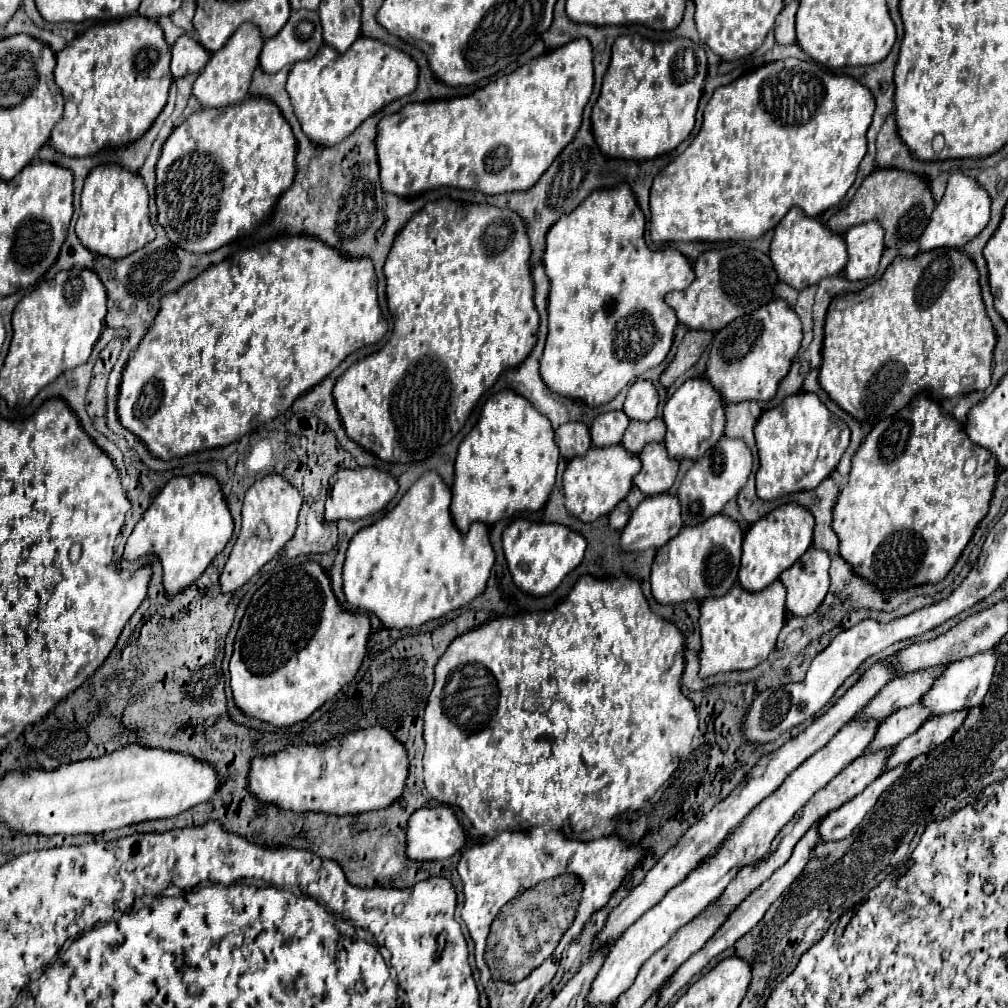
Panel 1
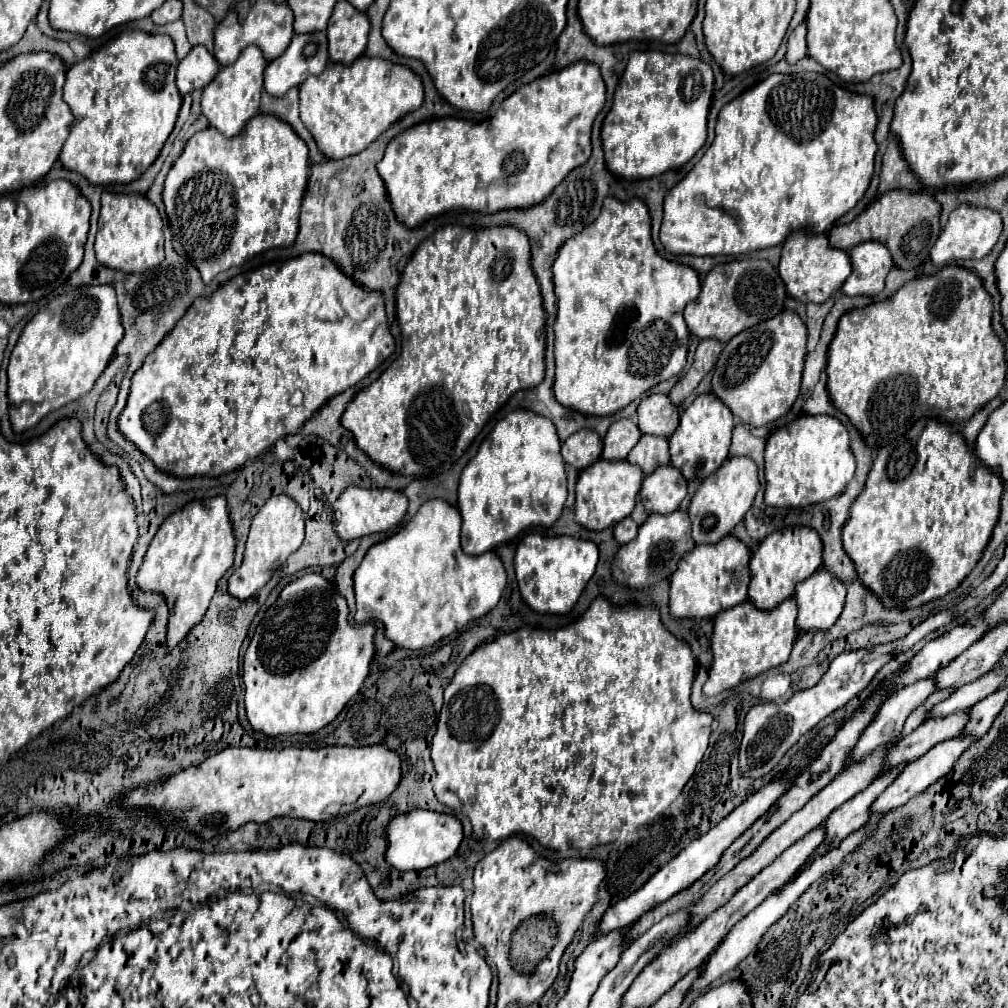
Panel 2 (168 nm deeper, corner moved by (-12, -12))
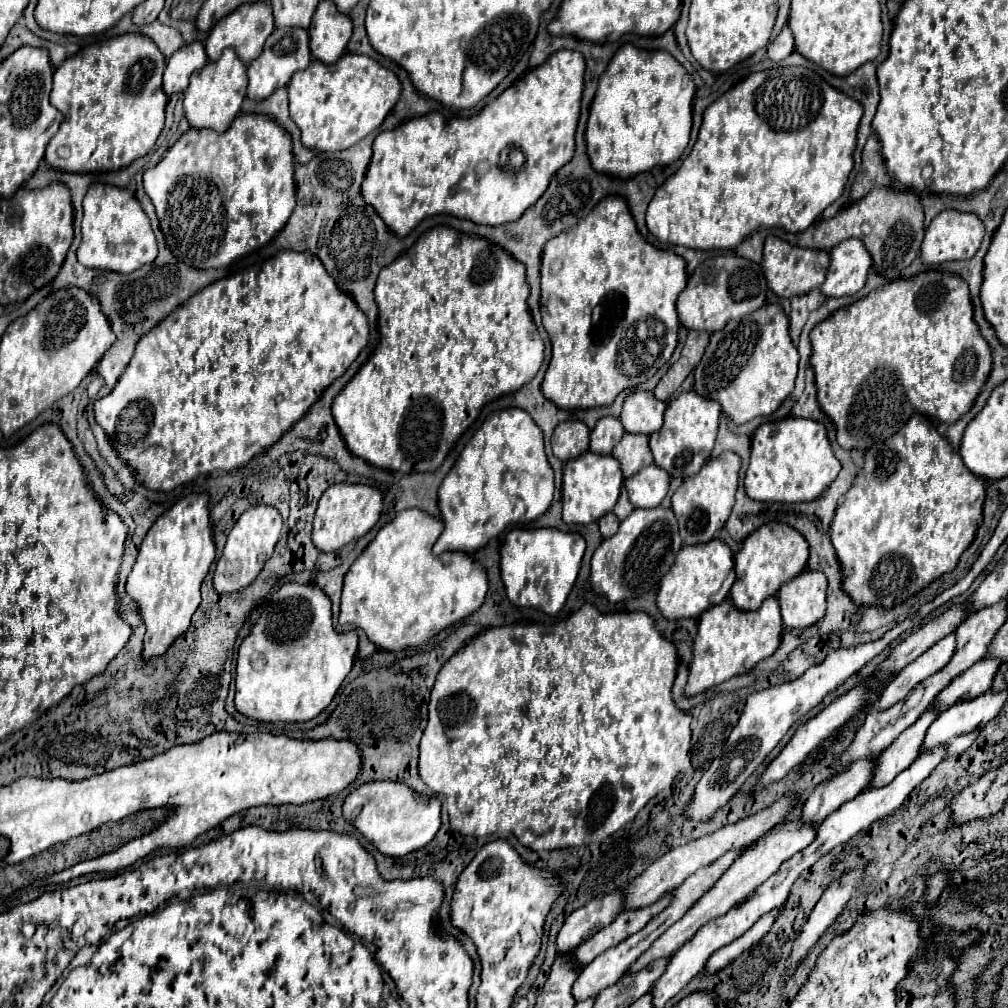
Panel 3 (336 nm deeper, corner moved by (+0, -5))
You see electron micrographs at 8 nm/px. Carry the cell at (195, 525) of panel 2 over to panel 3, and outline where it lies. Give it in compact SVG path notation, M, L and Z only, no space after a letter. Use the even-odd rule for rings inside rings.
M190 494L190 496L182 498L168 512L164 512L154 522L154 526L148 530L148 534L140 546L140 554L134 564L134 570L126 582L126 592L138 602L140 616L146 624L144 650L142 650L142 658L146 662L150 658L166 654L168 648L174 644L174 640L180 638L188 630L192 614L200 606L202 580L208 574L214 558L216 558L216 546L214 546L212 528L210 528L210 516L208 516L208 494Z

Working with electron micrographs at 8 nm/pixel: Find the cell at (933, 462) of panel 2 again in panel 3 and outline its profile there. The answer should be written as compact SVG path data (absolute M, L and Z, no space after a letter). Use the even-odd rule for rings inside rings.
M914 414L890 440L866 452L864 468L836 508L830 538L840 560L842 590L846 590L858 606L894 608L902 604L944 572L956 568L958 558L972 544L982 522L982 504L984 478L964 466L960 454L936 432L926 416Z

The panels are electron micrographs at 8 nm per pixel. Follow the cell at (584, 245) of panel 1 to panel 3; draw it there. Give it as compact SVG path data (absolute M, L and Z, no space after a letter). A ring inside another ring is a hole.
M604 196L582 222L546 242L540 280L542 322L552 340L552 360L542 382L542 392L558 408L586 410L606 406L622 390L650 380L670 360L680 326L676 298L688 282L686 262L674 252L654 248L640 236L622 196Z

